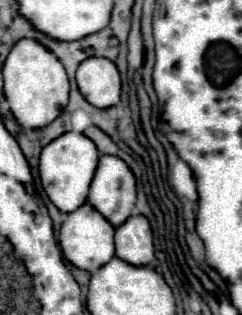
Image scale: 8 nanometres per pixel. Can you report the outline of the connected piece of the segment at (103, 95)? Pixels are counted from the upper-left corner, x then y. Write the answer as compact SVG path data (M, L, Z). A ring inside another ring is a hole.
M85 59L77 69L77 85L81 95L95 107L113 107L121 97L121 75L109 59Z

